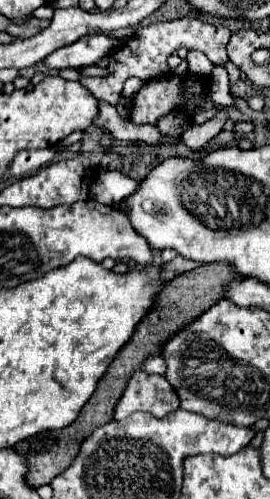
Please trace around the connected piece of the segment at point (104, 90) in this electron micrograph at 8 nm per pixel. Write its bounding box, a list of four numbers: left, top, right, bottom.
[82,19,230,105]

